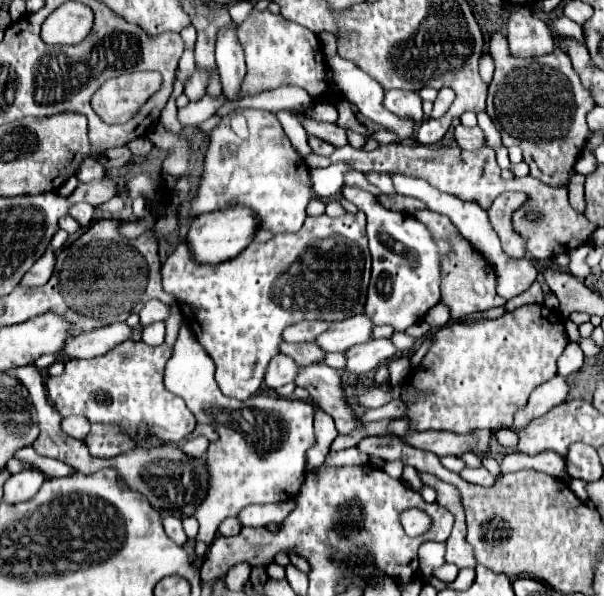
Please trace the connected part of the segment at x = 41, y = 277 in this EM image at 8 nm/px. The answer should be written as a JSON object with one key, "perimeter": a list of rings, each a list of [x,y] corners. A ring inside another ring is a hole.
{"perimeter":[[[45,251],[45,255],[39,259],[39,263],[35,263],[31,267],[31,271],[27,271],[27,275],[19,281],[19,287],[41,287],[49,281],[51,273],[53,273],[53,265],[55,265],[55,255],[53,251]]]}

